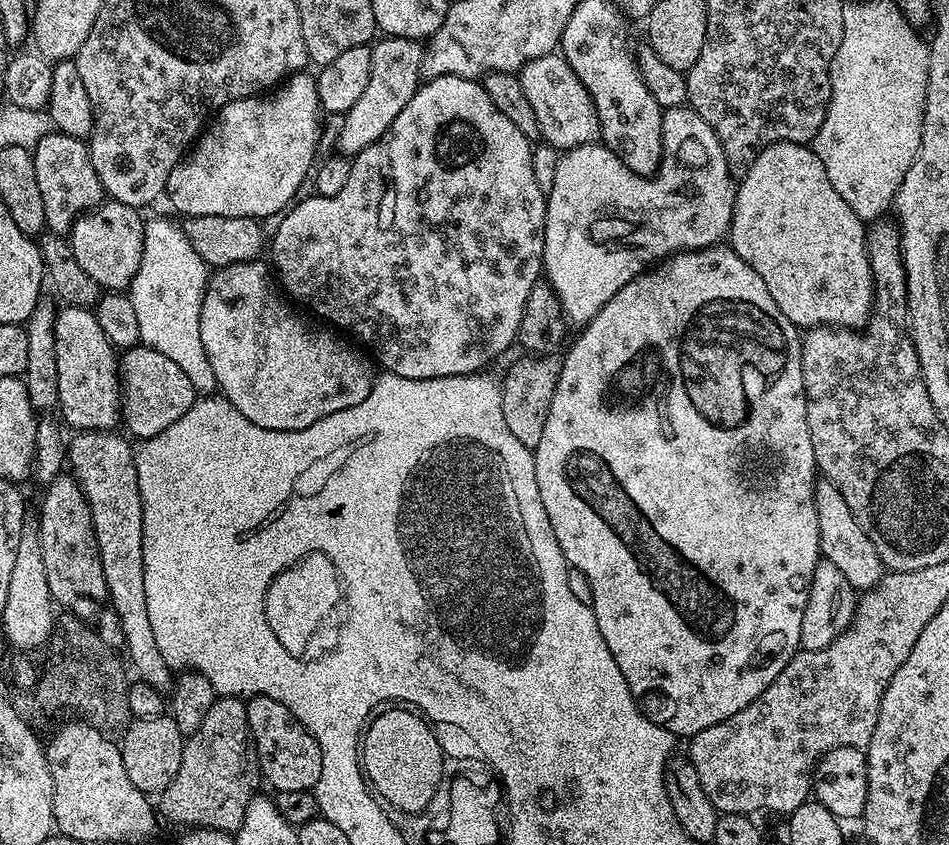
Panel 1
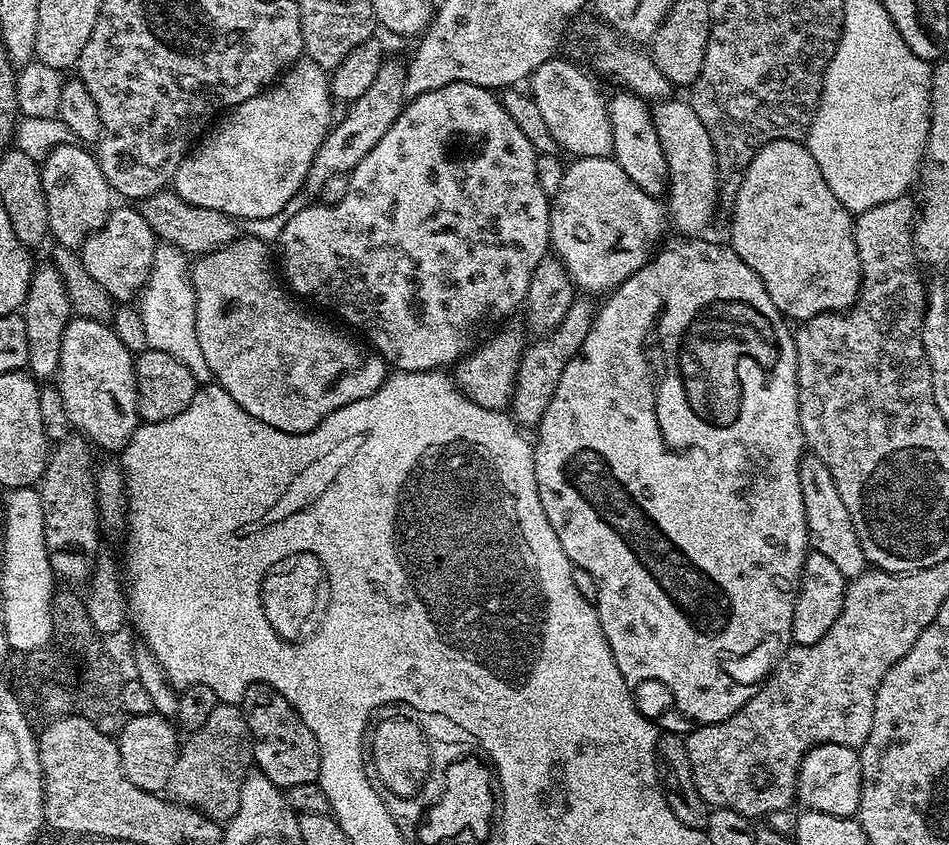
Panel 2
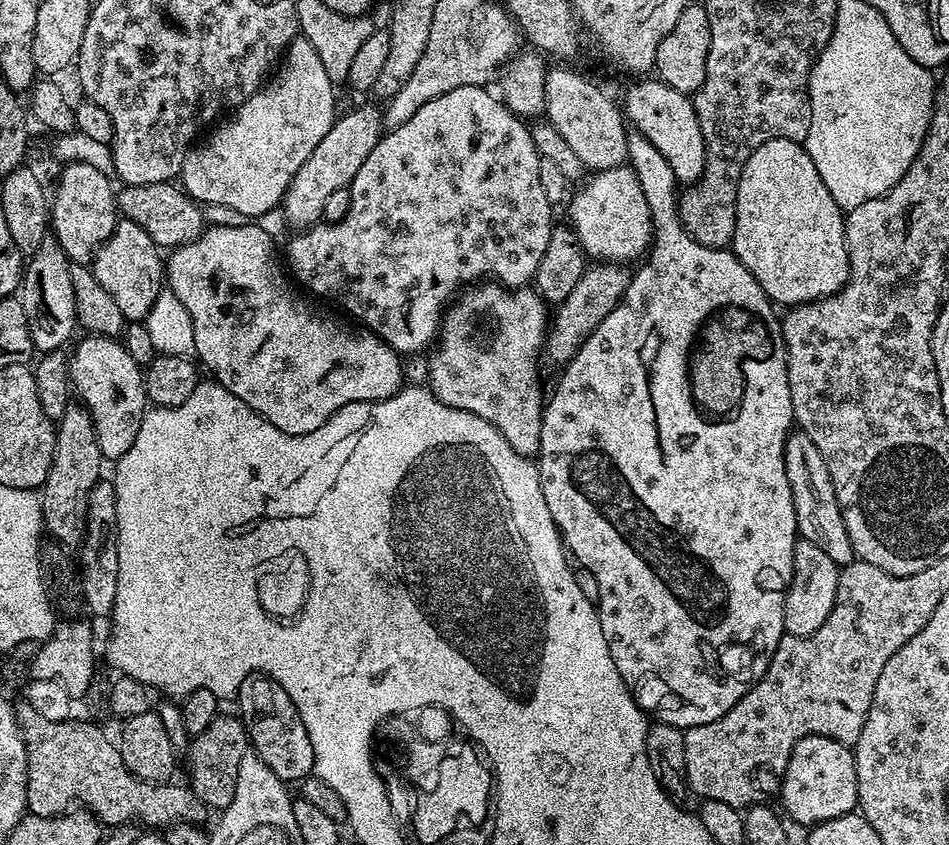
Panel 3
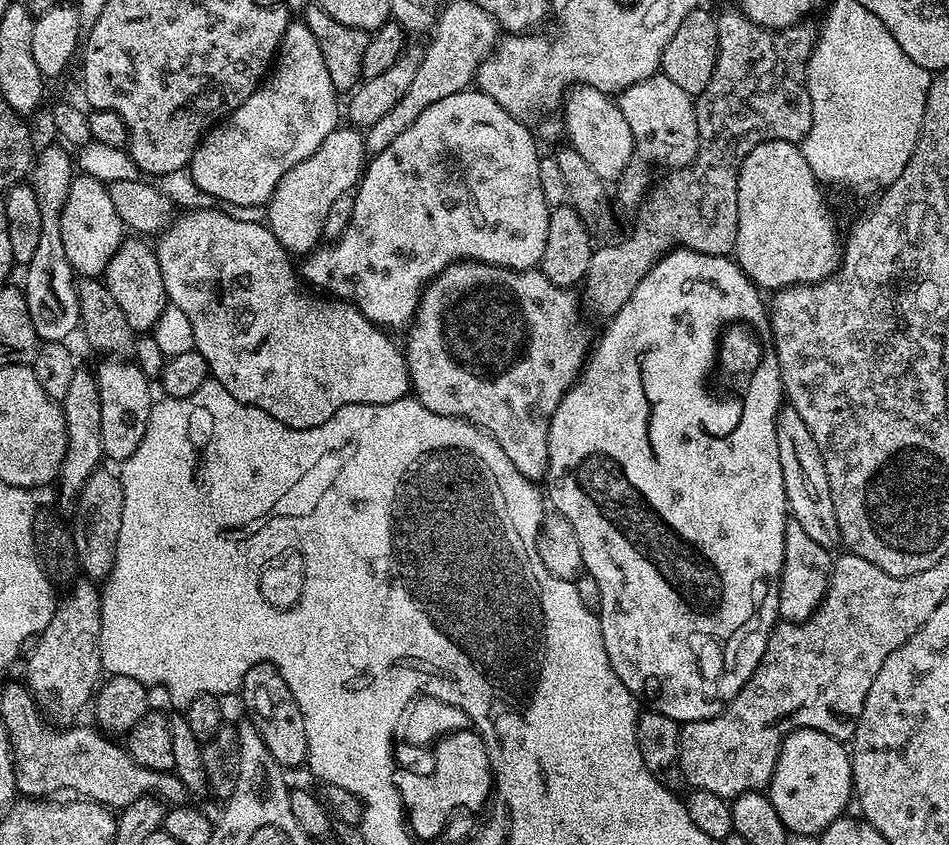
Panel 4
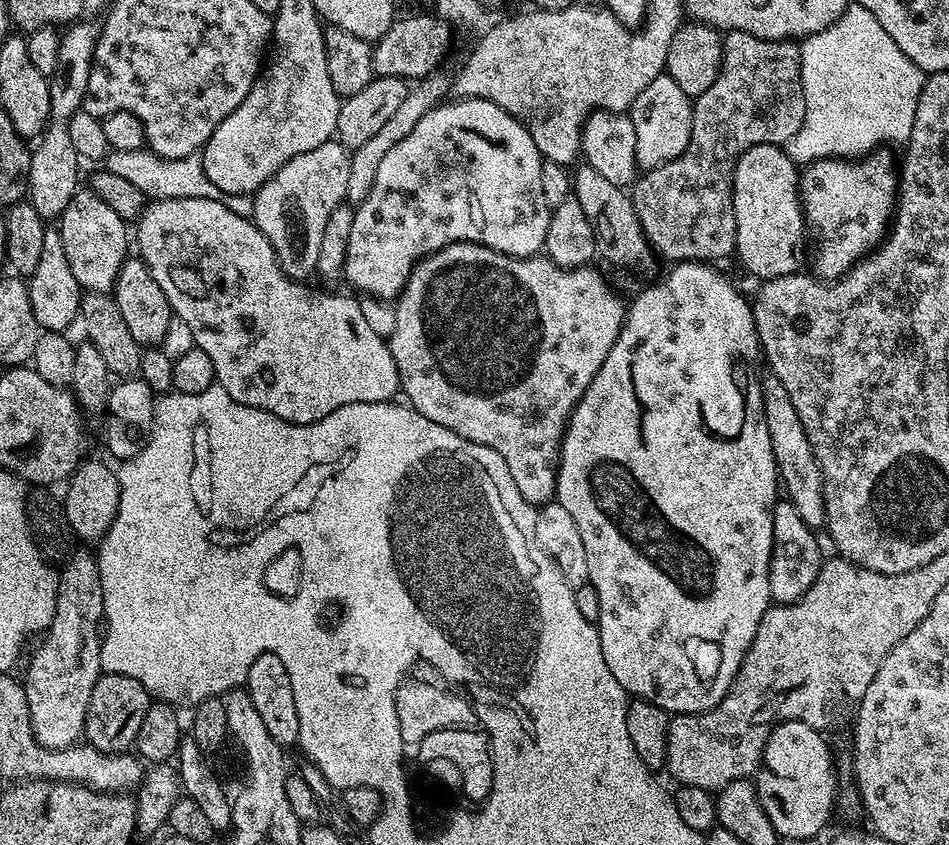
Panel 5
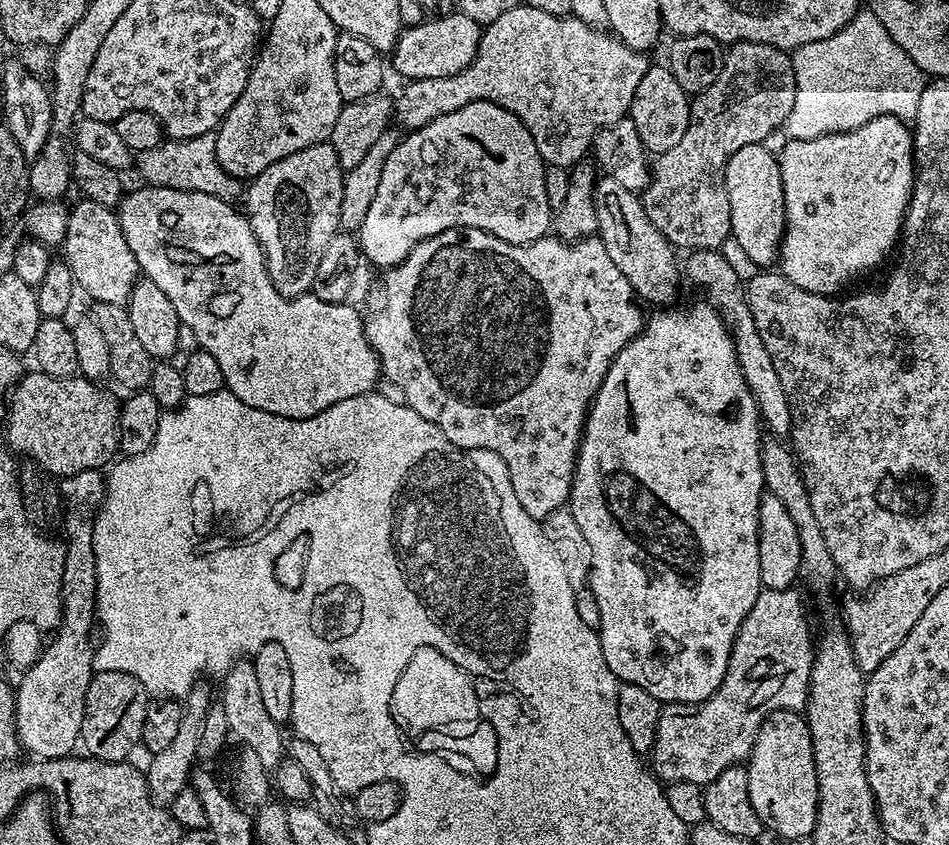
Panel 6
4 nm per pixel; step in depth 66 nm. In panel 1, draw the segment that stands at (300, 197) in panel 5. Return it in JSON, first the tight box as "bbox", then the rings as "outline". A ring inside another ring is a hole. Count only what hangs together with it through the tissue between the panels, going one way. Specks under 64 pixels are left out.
{"bbox":[339,37,424,158],"outline":[[[404,37],[380,38],[371,45],[372,65],[366,82],[366,91],[358,97],[358,102],[343,113],[344,129],[340,132],[339,150],[345,157],[355,158],[366,146],[370,146],[402,114],[402,106],[410,102],[416,89],[422,83],[424,48],[417,41]]]}

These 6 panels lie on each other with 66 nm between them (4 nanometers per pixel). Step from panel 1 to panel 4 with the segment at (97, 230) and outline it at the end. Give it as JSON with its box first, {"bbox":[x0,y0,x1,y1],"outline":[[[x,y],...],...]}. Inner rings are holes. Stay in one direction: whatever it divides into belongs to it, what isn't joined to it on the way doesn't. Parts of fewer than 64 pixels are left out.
{"bbox":[102,236,168,334],"outline":[[[136,236],[127,237],[107,264],[102,279],[113,295],[114,302],[121,307],[130,328],[137,334],[153,331],[162,310],[168,307],[165,283],[162,280],[155,249],[145,239]]]}

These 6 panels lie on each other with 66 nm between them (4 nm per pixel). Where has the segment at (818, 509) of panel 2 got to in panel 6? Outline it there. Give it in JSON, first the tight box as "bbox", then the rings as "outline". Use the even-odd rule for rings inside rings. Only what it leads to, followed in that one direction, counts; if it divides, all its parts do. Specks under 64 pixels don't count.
{"bbox":[682,251,791,438],"outline":[[[723,251],[692,252],[688,261],[683,261],[682,272],[692,284],[697,284],[704,291],[703,299],[711,304],[728,328],[736,347],[736,361],[742,370],[742,378],[746,378],[746,386],[754,398],[756,408],[760,411],[763,427],[768,428],[773,437],[784,438],[791,433],[790,402],[786,398],[786,390],[782,390],[782,381],[778,378],[778,370],[774,370],[774,361],[770,359],[770,350],[766,350],[766,342],[758,334],[758,326],[754,326],[754,314],[750,314],[748,294],[745,281],[740,281],[736,268],[724,257]]]}

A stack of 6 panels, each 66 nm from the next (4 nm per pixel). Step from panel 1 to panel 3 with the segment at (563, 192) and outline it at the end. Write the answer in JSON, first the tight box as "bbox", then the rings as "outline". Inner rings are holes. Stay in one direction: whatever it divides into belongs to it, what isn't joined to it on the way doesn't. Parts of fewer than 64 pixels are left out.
{"bbox":[566,78,704,262],"outline":[[[648,78],[637,79],[640,80],[637,84],[632,84],[625,90],[624,104],[622,100],[625,117],[630,121],[631,127],[646,138],[650,138],[650,142],[662,153],[662,158],[670,162],[670,170],[674,170],[677,181],[691,182],[698,179],[704,169],[704,139],[698,126],[698,114],[692,105],[692,96],[666,86],[659,78],[644,79]],[[621,166],[599,173],[596,179],[600,180],[585,179],[579,185],[581,188],[571,193],[566,204],[576,241],[585,257],[596,262],[639,261],[649,251],[654,239],[654,229],[650,206],[646,206],[646,194],[642,194],[638,178],[631,168]]]}

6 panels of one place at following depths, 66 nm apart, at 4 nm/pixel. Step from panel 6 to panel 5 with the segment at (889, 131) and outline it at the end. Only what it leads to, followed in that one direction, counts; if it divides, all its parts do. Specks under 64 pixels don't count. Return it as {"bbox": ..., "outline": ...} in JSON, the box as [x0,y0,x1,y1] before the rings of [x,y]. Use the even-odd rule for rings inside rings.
{"bbox":[799,150,898,282],"outline":[[[877,150],[875,152],[867,153],[863,158],[825,158],[823,160],[811,161],[799,173],[799,195],[800,205],[803,208],[805,225],[811,230],[812,236],[816,239],[816,257],[813,258],[812,264],[816,267],[815,275],[825,282],[839,280],[853,268],[863,256],[868,255],[881,240],[884,239],[889,227],[890,221],[894,216],[894,209],[896,207],[896,194],[898,191],[898,164],[897,161],[892,161],[892,156],[888,150]]]}

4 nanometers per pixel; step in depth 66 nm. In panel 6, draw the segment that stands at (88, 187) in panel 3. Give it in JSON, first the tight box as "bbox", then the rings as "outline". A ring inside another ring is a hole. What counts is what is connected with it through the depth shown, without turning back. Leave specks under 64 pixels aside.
{"bbox":[62,198,142,305],"outline":[[[87,198],[72,204],[66,222],[66,238],[62,245],[63,263],[68,265],[69,272],[77,289],[80,288],[96,304],[127,305],[136,281],[142,273],[134,253],[126,246],[117,213]]]}

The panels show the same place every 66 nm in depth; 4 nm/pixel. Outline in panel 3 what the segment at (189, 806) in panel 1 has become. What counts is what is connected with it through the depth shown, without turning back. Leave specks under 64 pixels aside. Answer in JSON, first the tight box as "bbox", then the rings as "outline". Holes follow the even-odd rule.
{"bbox":[186,714,250,810],"outline":[[[217,714],[206,730],[193,735],[186,749],[188,756],[187,783],[212,810],[223,810],[230,806],[234,798],[234,786],[238,786],[238,765],[250,750],[248,732],[239,715]]]}

